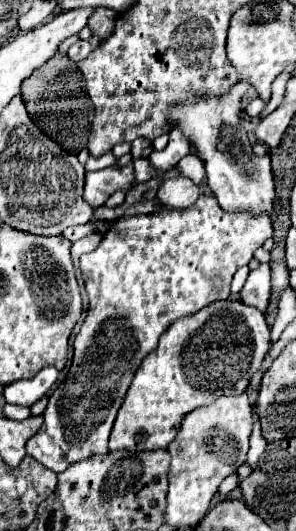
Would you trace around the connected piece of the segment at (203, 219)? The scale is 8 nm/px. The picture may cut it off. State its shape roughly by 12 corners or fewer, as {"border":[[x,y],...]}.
{"border":[[210,194],[118,218],[80,258],[90,302],[26,452],[108,454],[140,362],[228,300],[270,218]]}

